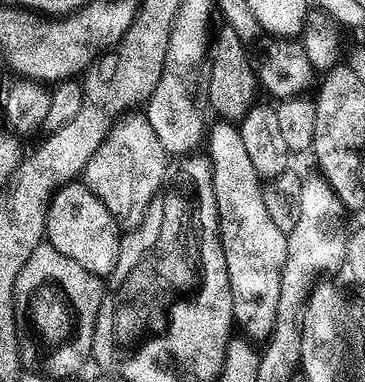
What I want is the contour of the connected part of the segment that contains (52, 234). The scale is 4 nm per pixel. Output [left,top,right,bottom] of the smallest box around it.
[45,182,120,278]

